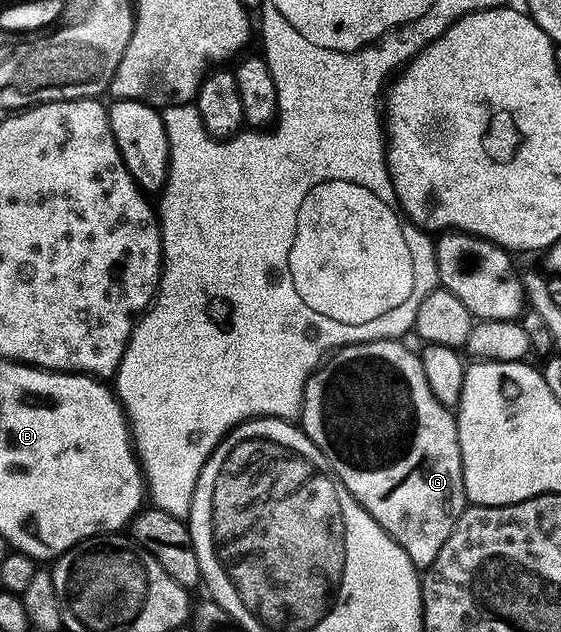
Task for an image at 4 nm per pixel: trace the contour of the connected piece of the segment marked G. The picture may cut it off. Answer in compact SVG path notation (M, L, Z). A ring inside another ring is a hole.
M398 340L364 342L337 351L306 384L306 400L302 403L300 426L316 444L316 448L320 448L320 452L324 452L324 456L330 461L330 467L334 469L338 479L346 485L350 495L364 507L368 516L372 516L372 520L376 520L376 524L380 524L380 528L384 528L386 535L397 546L404 548L408 560L412 560L414 566L428 568L434 563L436 556L440 556L444 544L448 544L448 536L452 536L456 524L462 518L462 513L468 508L464 488L464 464L460 452L460 436L455 411L451 407L440 404L440 400L436 400L436 396L432 396L432 388L428 388L428 376L424 376L421 357L402 345L406 344Z

